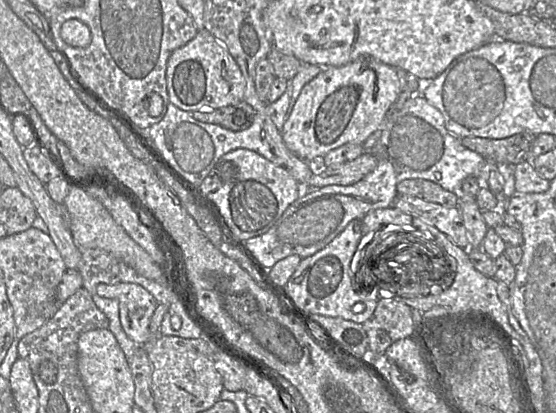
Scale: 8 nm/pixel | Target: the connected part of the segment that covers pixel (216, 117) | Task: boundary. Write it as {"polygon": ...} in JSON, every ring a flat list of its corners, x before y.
{"polygon":[[245,101,217,109,196,110,192,116,201,122,218,124,232,131,245,130,254,121,256,111]]}

